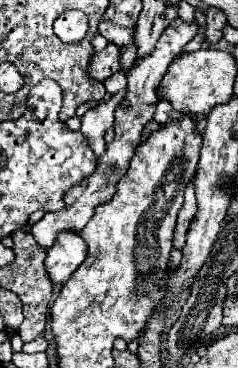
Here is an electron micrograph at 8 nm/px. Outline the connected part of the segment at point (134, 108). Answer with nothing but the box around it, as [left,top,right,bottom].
[30,18,198,250]

